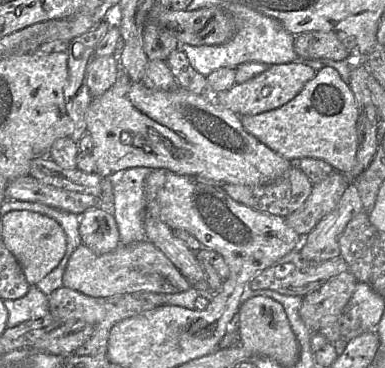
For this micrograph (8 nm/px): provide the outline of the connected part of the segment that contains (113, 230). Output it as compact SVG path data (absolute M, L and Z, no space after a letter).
M99 207L80 215L79 236L82 244L97 254L105 254L120 245L120 235L114 216Z

